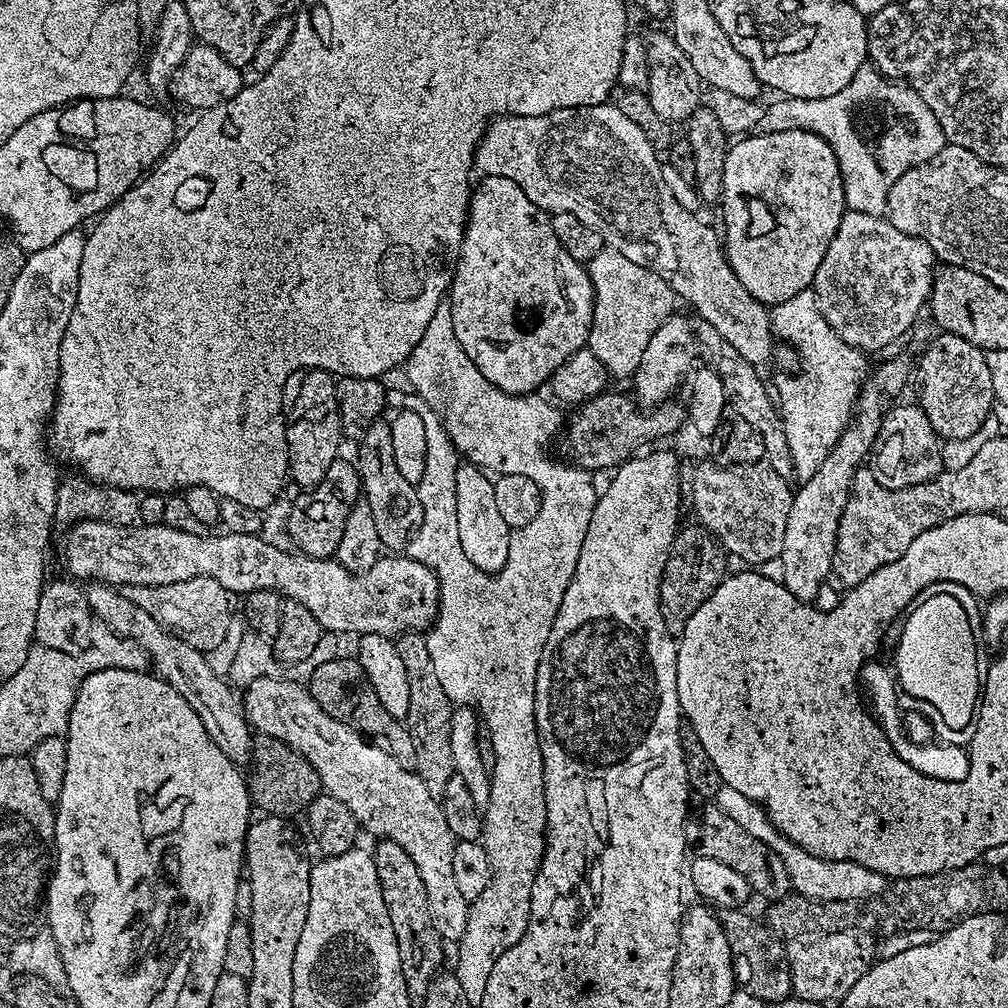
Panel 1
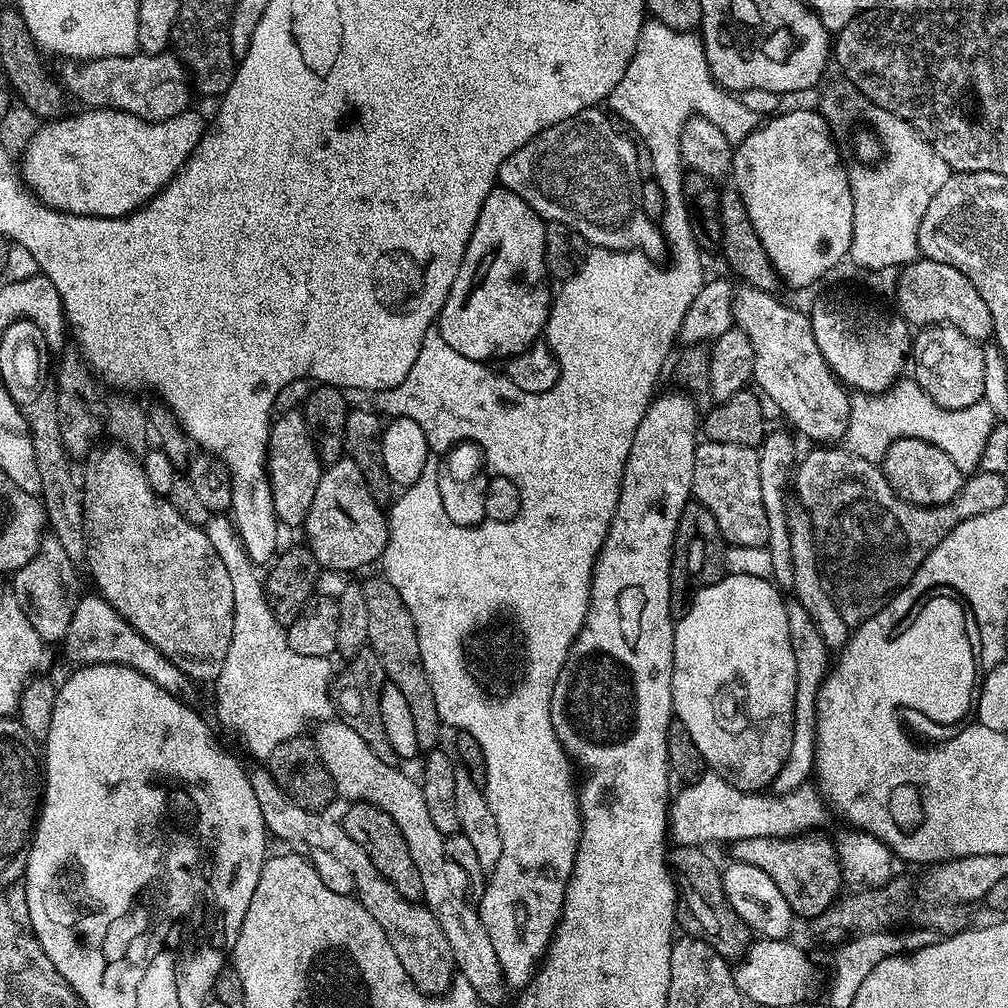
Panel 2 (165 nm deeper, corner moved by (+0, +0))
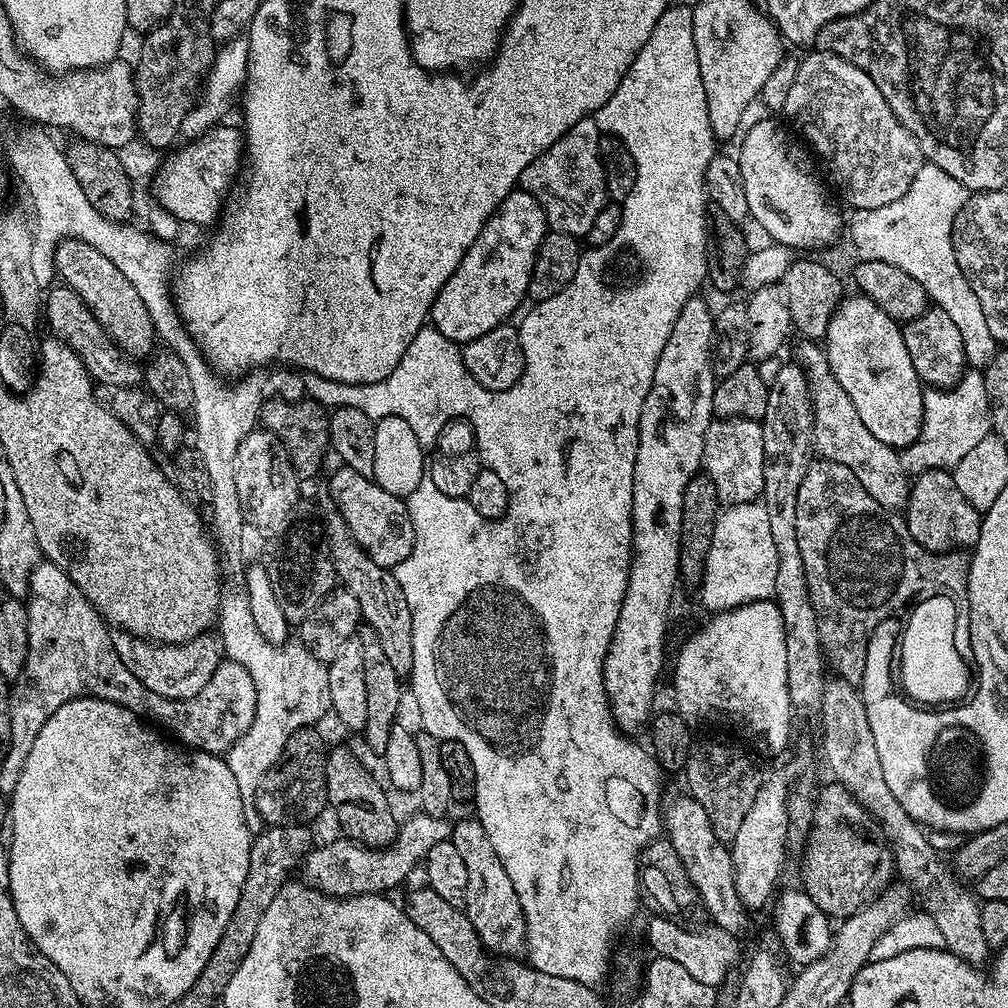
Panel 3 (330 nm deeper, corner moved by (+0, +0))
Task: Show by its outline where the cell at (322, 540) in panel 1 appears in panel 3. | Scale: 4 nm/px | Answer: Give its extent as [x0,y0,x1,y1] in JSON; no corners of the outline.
[328,466,414,570]

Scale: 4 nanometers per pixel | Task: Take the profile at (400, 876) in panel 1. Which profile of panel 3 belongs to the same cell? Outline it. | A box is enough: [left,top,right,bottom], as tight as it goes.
[326,748,398,848]

